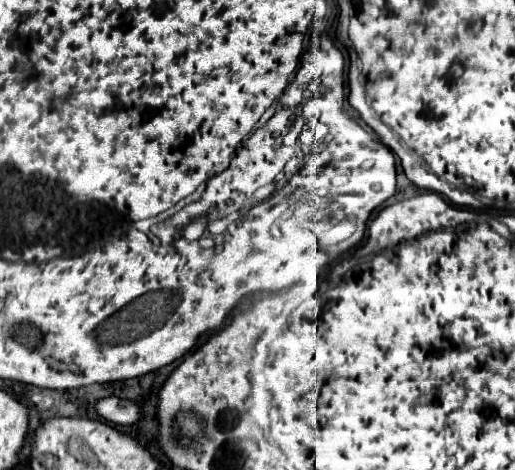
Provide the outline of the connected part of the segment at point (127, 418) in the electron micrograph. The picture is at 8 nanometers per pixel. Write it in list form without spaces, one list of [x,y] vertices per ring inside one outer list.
[[[101,398],[95,404],[95,412],[105,418],[107,422],[113,424],[121,424],[121,426],[129,426],[133,422],[137,422],[141,418],[141,410],[137,404],[133,404],[131,400],[121,400],[121,398]]]

